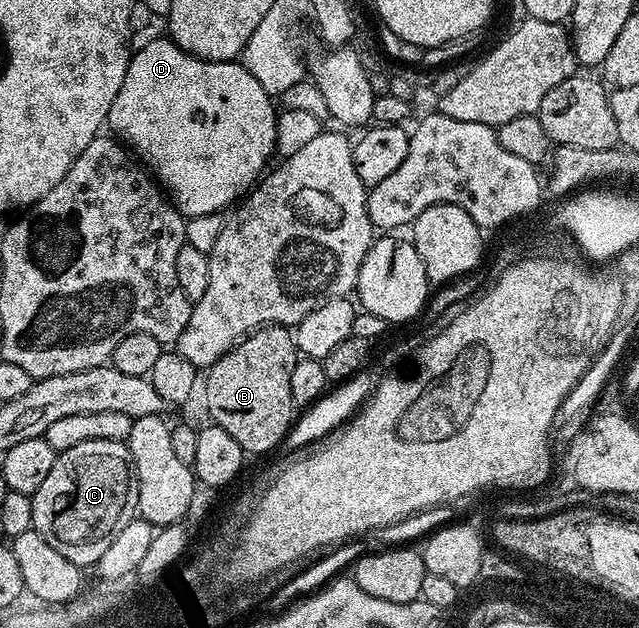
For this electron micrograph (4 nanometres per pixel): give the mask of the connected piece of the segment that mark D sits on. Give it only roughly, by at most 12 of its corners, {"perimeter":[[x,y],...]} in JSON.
{"perimeter":[[161,35],[106,125],[181,215],[223,214],[274,157],[239,60]]}

